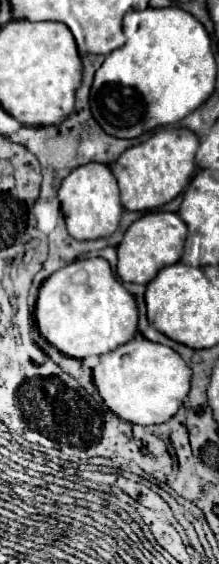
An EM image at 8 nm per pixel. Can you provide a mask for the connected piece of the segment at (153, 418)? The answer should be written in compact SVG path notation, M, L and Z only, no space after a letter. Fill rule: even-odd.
M143 336L103 354L99 364L93 368L93 384L107 408L133 424L163 424L173 418L189 394L189 380L191 368L175 350Z

